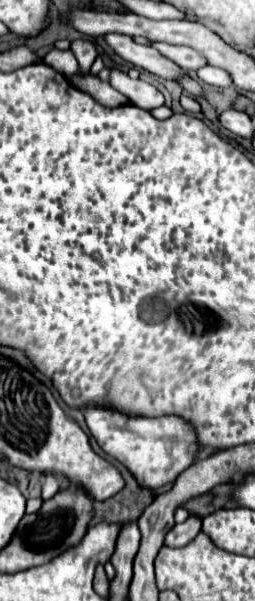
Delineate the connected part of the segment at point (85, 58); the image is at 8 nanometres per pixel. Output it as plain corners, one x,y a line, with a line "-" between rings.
73,40
71,50
75,52
75,58
81,64
81,72
89,72
93,58
95,58
95,44
91,40

